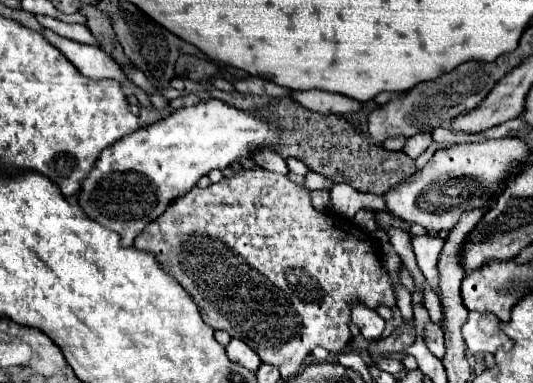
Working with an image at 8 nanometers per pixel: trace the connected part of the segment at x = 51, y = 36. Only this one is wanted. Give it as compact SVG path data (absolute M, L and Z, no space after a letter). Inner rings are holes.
M41 28L41 34L47 38L49 44L57 46L57 50L61 50L63 56L69 58L69 62L79 72L83 72L85 76L95 78L95 80L113 78L113 80L119 80L119 82L129 82L125 78L125 74L119 70L119 64L113 58L109 58L109 54L105 54L101 48L61 38L59 34L55 34L49 28Z

